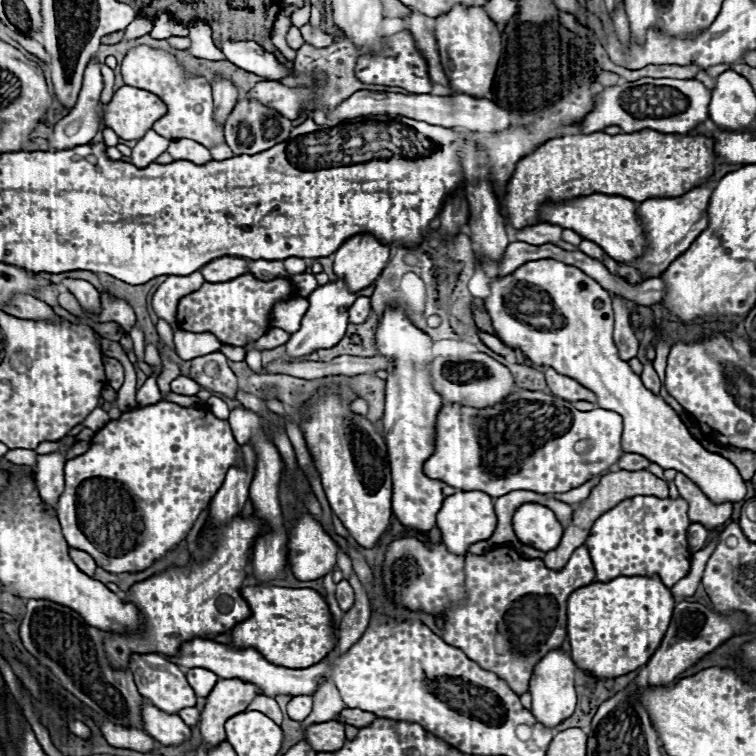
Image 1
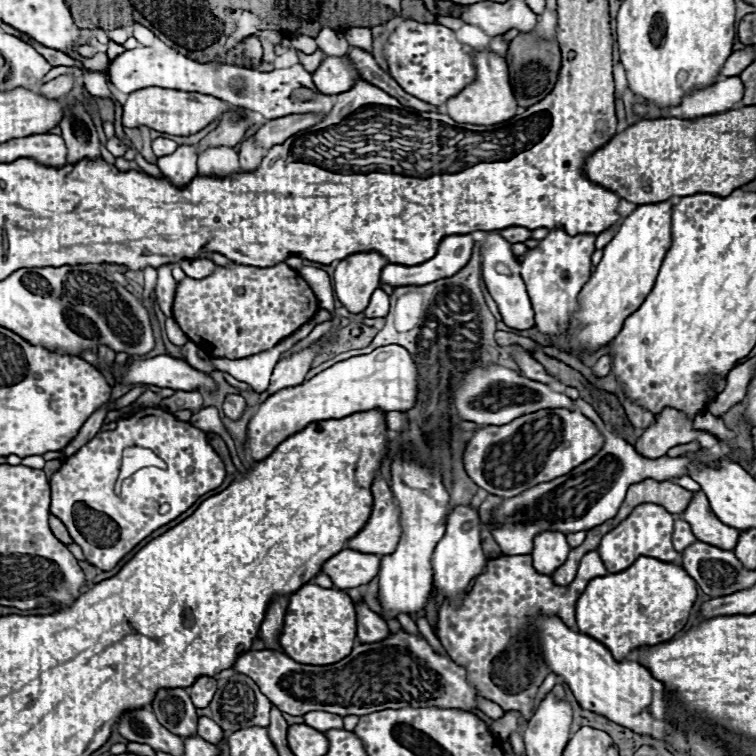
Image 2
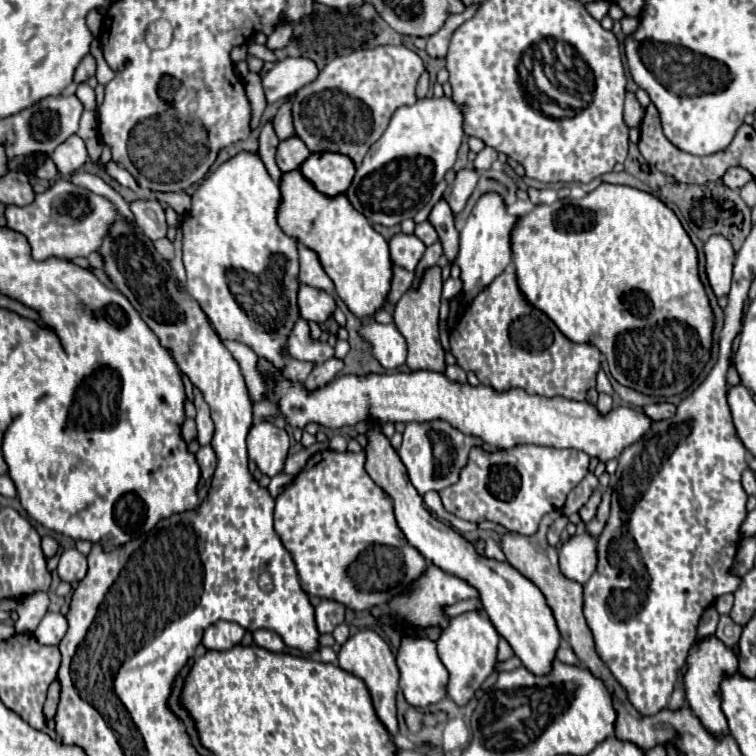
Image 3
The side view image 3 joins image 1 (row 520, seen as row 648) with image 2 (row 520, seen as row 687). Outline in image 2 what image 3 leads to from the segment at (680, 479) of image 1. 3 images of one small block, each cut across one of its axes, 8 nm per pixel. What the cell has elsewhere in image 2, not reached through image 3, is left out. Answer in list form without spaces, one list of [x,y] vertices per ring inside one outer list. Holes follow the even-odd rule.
[[[694,492],[688,508],[684,510],[684,520],[692,526],[694,536],[700,542],[708,542],[712,546],[720,546],[724,550],[732,550],[738,542],[740,532],[732,526],[724,526],[710,510],[708,500],[702,492]]]

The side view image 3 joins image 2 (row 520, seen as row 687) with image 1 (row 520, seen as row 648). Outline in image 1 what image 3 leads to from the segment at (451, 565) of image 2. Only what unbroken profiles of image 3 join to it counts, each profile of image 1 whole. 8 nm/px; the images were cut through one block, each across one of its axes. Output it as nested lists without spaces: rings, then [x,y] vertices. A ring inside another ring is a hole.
[[[478,490],[456,492],[456,494],[448,496],[438,512],[438,528],[442,532],[442,542],[448,548],[448,552],[452,552],[456,556],[466,554],[472,544],[490,538],[496,530],[496,514],[494,514],[492,498]]]

